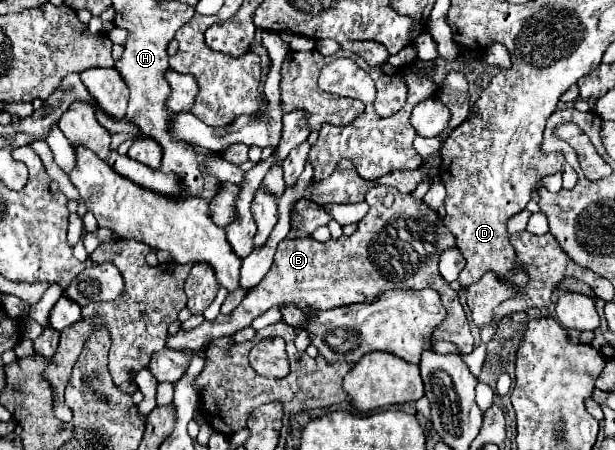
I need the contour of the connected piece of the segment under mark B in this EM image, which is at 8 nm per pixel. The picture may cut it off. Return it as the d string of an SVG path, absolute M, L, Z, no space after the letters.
M391 185L373 187L365 195L365 201L369 205L369 213L361 219L359 229L351 237L343 235L337 241L331 239L325 243L319 243L311 237L281 241L269 273L245 295L233 313L219 315L215 321L203 321L203 325L197 329L179 331L167 339L167 347L177 351L199 351L203 343L211 343L219 337L231 337L233 333L249 327L251 321L263 315L267 309L281 303L293 303L303 311L315 311L351 303L369 303L377 299L379 293L389 289L431 287L441 295L441 303L447 309L447 317L437 327L437 331L433 331L433 339L451 341L459 347L461 353L471 353L473 337L457 291L449 287L437 269L441 251L453 247L455 237L445 229L439 215L427 209L423 201L409 199L409 195L403 195Z

